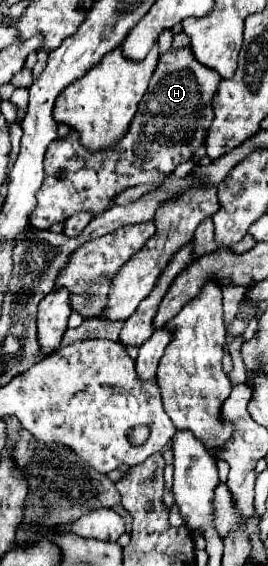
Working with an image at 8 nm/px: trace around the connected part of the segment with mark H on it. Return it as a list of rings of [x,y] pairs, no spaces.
[[[183,47],[179,51],[167,51],[159,57],[157,69],[149,81],[149,89],[143,95],[143,101],[139,103],[139,109],[135,113],[135,119],[129,127],[129,133],[111,149],[89,153],[79,143],[79,137],[75,131],[71,131],[63,139],[55,139],[45,153],[45,181],[41,189],[37,191],[37,207],[29,215],[29,225],[33,229],[49,229],[53,223],[63,223],[67,217],[87,211],[91,215],[99,215],[105,209],[109,209],[109,203],[125,189],[135,185],[161,185],[167,175],[171,175],[179,163],[185,163],[193,157],[193,153],[205,143],[207,129],[213,121],[213,109],[211,99],[217,91],[221,77],[213,69],[207,69],[195,61],[189,47]]]

